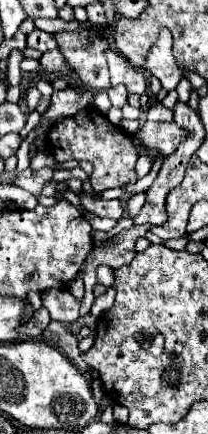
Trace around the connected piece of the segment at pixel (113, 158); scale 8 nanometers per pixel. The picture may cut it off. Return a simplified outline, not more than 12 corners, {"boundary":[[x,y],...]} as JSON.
{"boundary":[[95,108],[55,122],[45,152],[89,160],[101,192],[135,182],[133,138]]}

